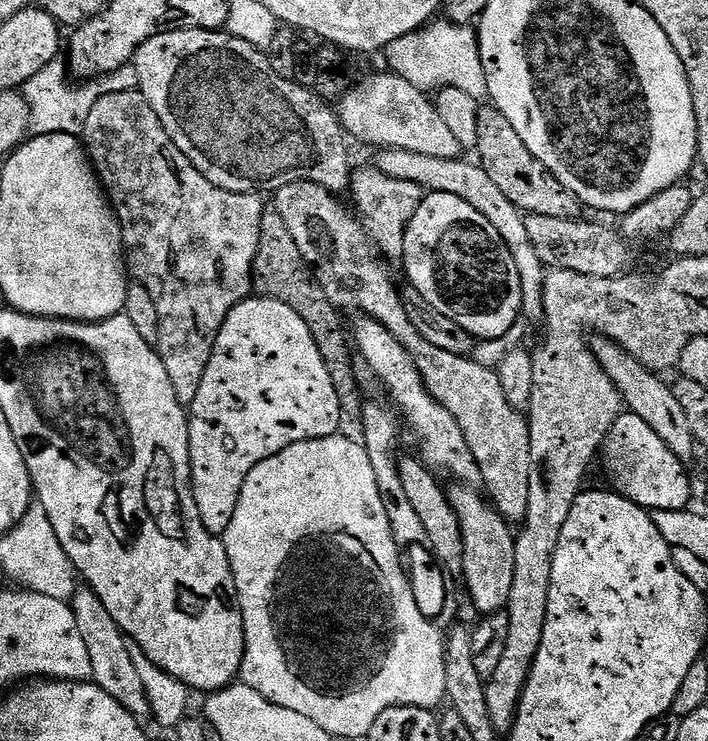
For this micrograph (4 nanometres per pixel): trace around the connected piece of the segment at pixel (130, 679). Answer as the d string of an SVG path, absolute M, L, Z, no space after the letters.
M77 587L70 603L74 622L78 622L78 630L82 633L82 638L86 641L86 650L90 654L92 680L99 688L106 690L106 694L110 694L110 698L114 698L114 702L118 702L118 706L122 706L130 715L135 716L141 722L147 721L152 714L150 702L146 698L142 678L139 677L134 661L126 651L128 637L124 635L118 622L110 618L110 610L102 606L102 602L91 588Z

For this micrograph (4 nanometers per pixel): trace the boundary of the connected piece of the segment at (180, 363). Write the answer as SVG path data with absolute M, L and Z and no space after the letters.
M139 90L98 98L89 111L82 143L104 193L116 211L131 279L146 286L150 298L154 298L154 307L158 309L158 351L162 366L166 366L166 374L170 374L178 402L191 406L198 394L198 386L202 386L202 374L206 374L222 322L226 322L234 306L253 295L252 263L258 254L265 201L260 201L256 192L231 192L207 180L192 165L190 158L174 146L158 114L154 114L150 102L146 102Z

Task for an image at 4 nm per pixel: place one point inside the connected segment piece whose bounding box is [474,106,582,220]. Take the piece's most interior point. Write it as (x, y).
(503, 155)

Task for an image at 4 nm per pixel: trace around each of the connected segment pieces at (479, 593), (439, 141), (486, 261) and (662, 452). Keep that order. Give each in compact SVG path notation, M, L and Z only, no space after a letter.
M452 486L447 489L448 500L457 514L462 532L462 566L464 575L462 583L468 587L468 596L472 599L472 604L480 614L498 612L508 607L510 598L510 586L514 586L514 546L516 538L513 529L508 521L501 518L500 513L492 507L491 503L483 495L480 496L476 490L470 486Z
M383 75L372 76L365 84L357 83L339 101L338 115L345 133L353 141L373 144L376 150L401 148L414 154L430 154L430 158L461 159L458 138L454 138L454 133L438 118L435 103L424 97L427 96L425 89L410 86L401 76Z
M429 192L423 197L405 229L402 257L408 271L407 283L418 290L420 299L438 310L438 314L446 314L450 322L458 322L458 326L477 341L502 338L522 316L522 286L518 282L514 258L510 258L510 250L506 250L506 242L502 242L502 234L498 234L498 230L470 206L470 202L462 202L462 198L454 194Z
M625 411L614 422L614 426L608 431L602 449L602 460L604 456L604 468L612 479L611 487L625 496L630 502L634 502L645 510L661 512L662 510L674 510L675 512L685 511L692 500L692 484L688 481L688 472L685 461L679 460L638 418L630 411Z

